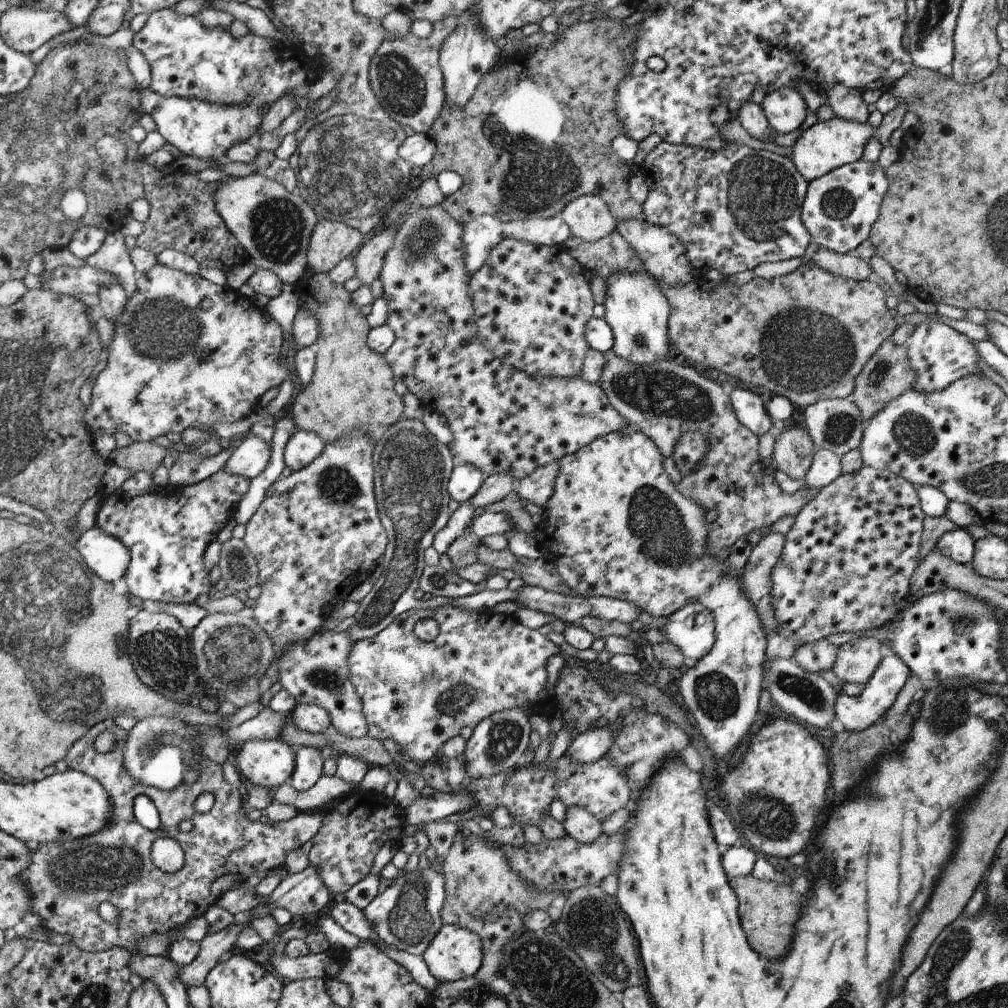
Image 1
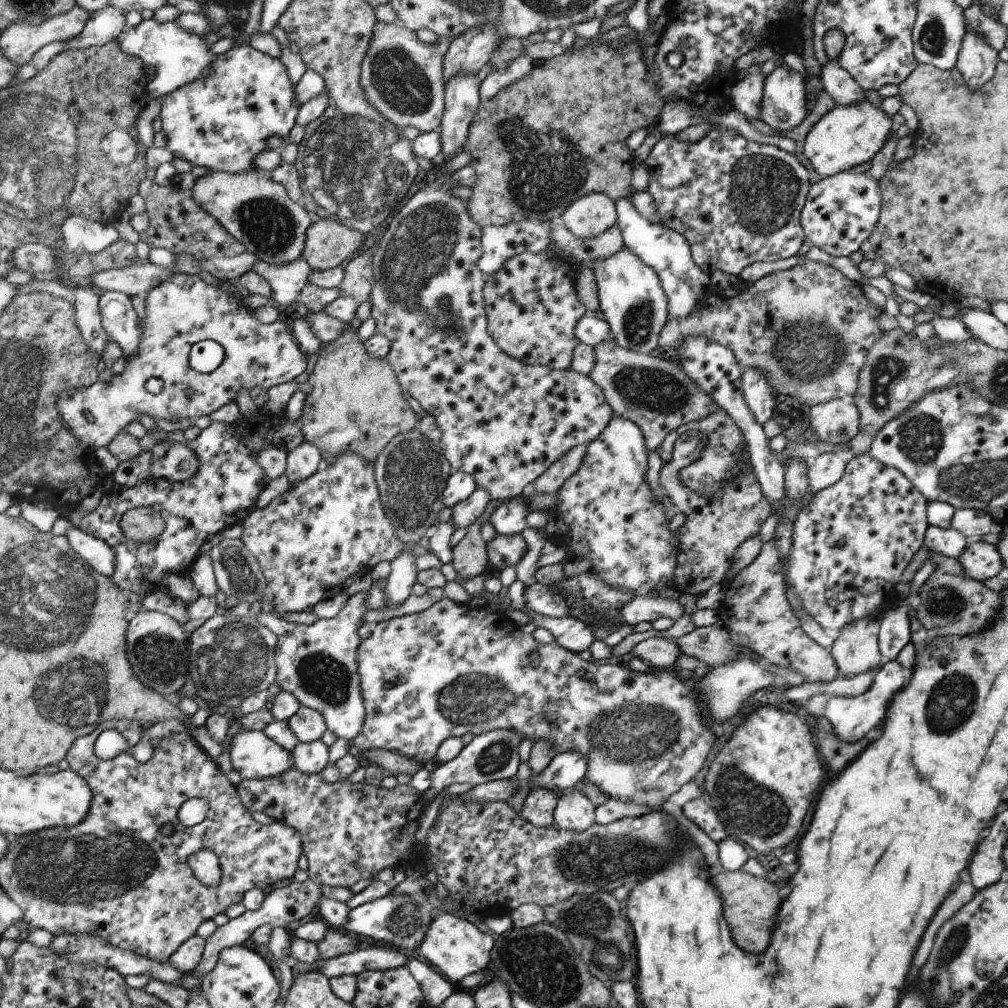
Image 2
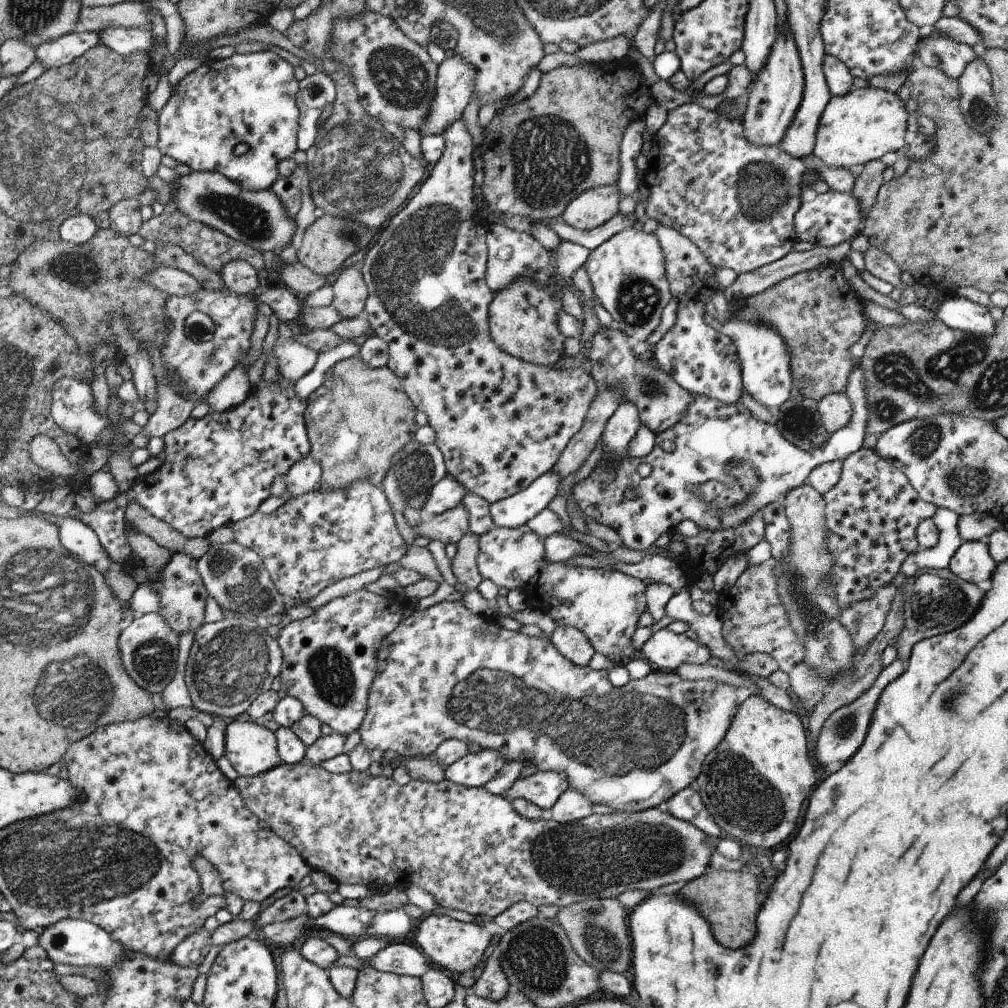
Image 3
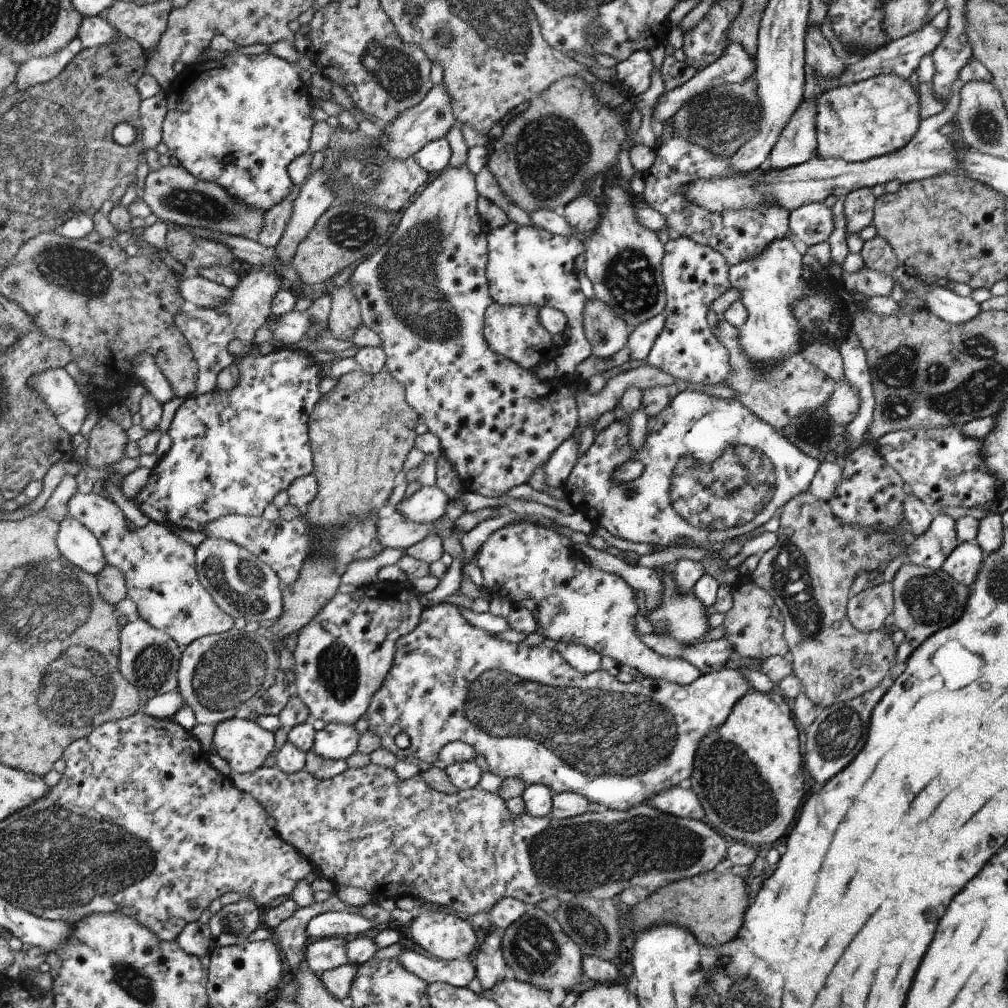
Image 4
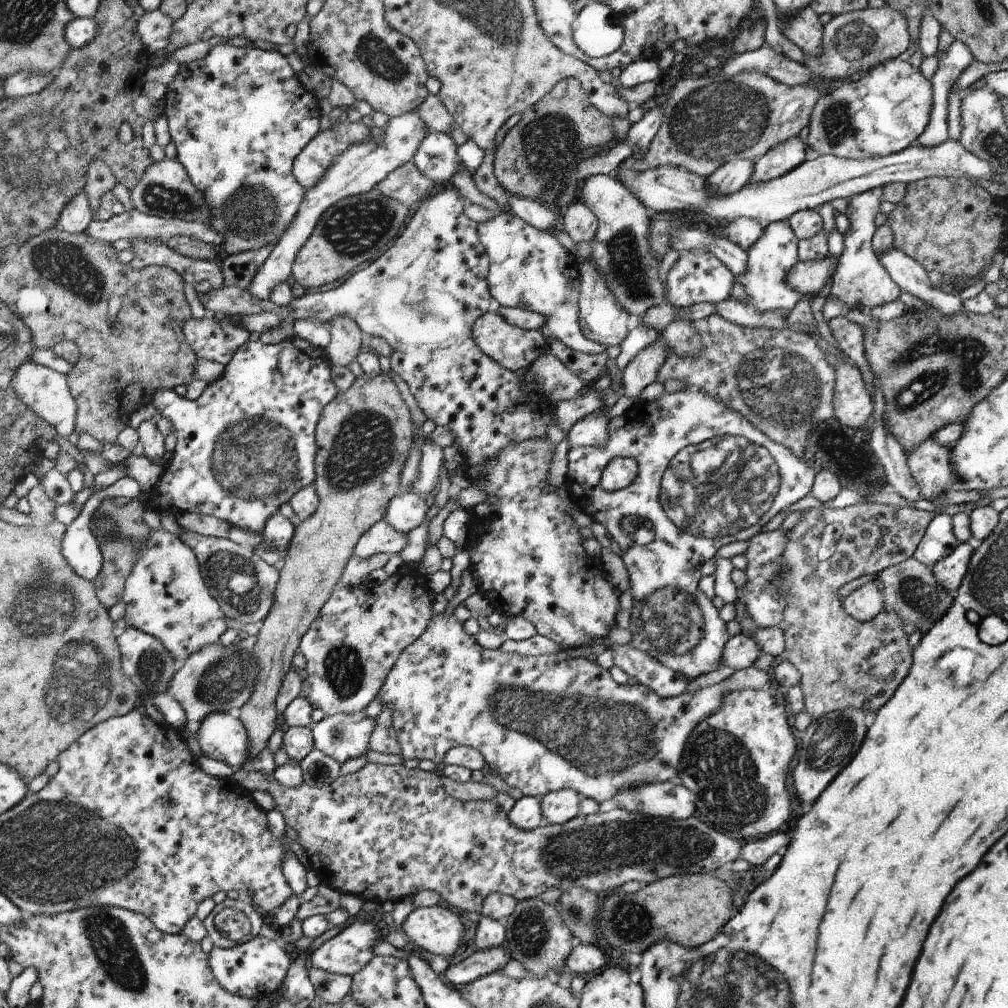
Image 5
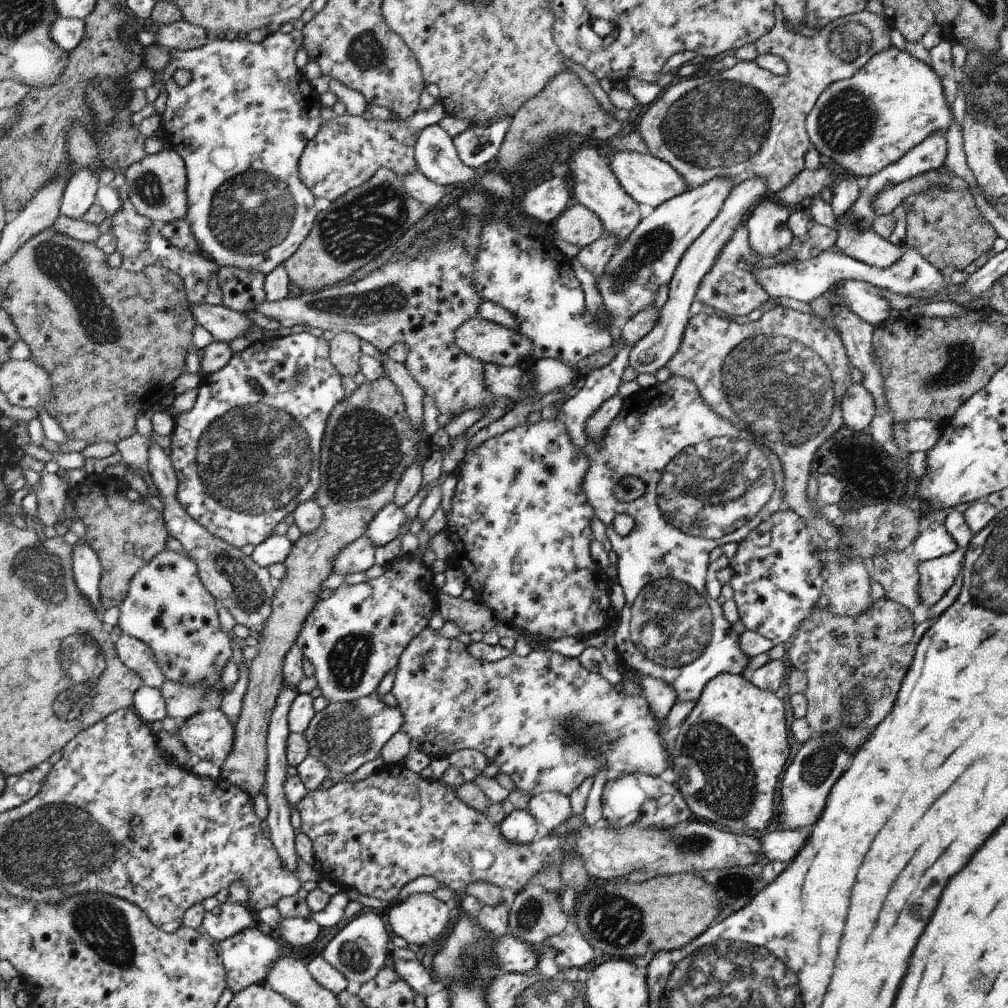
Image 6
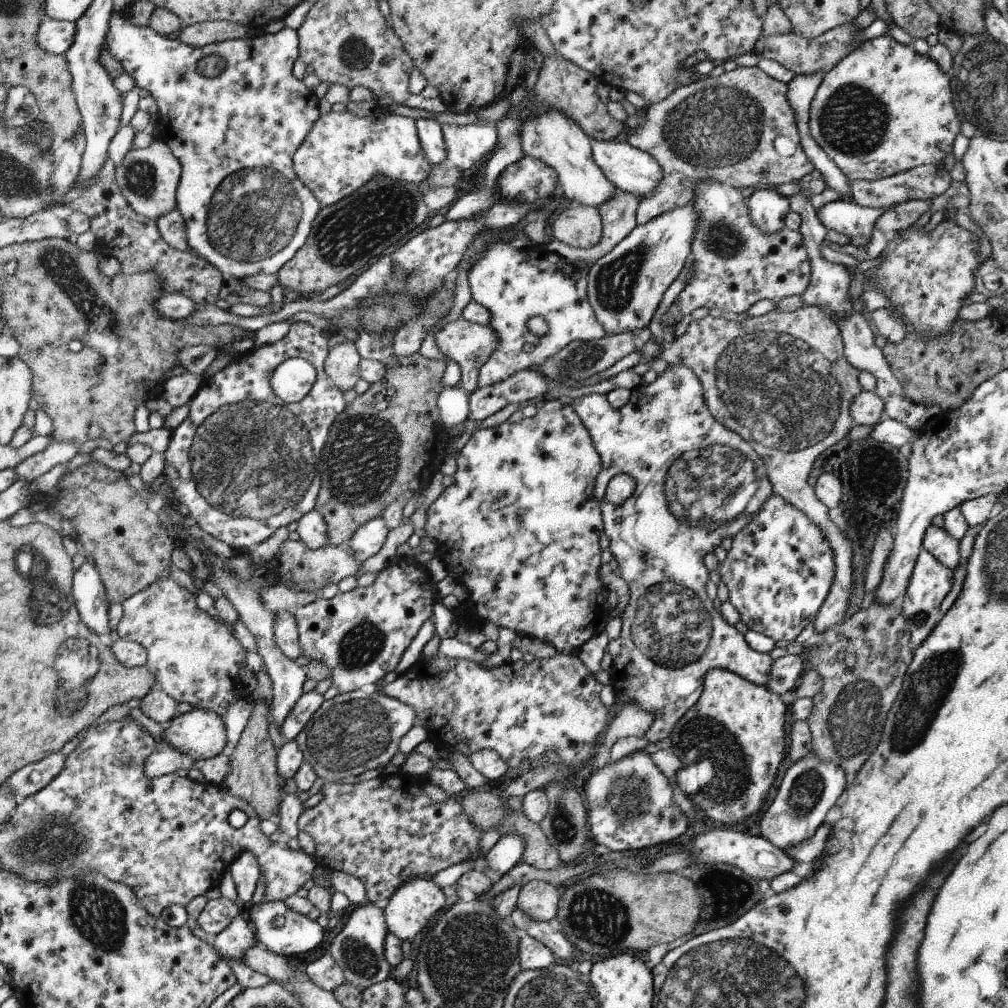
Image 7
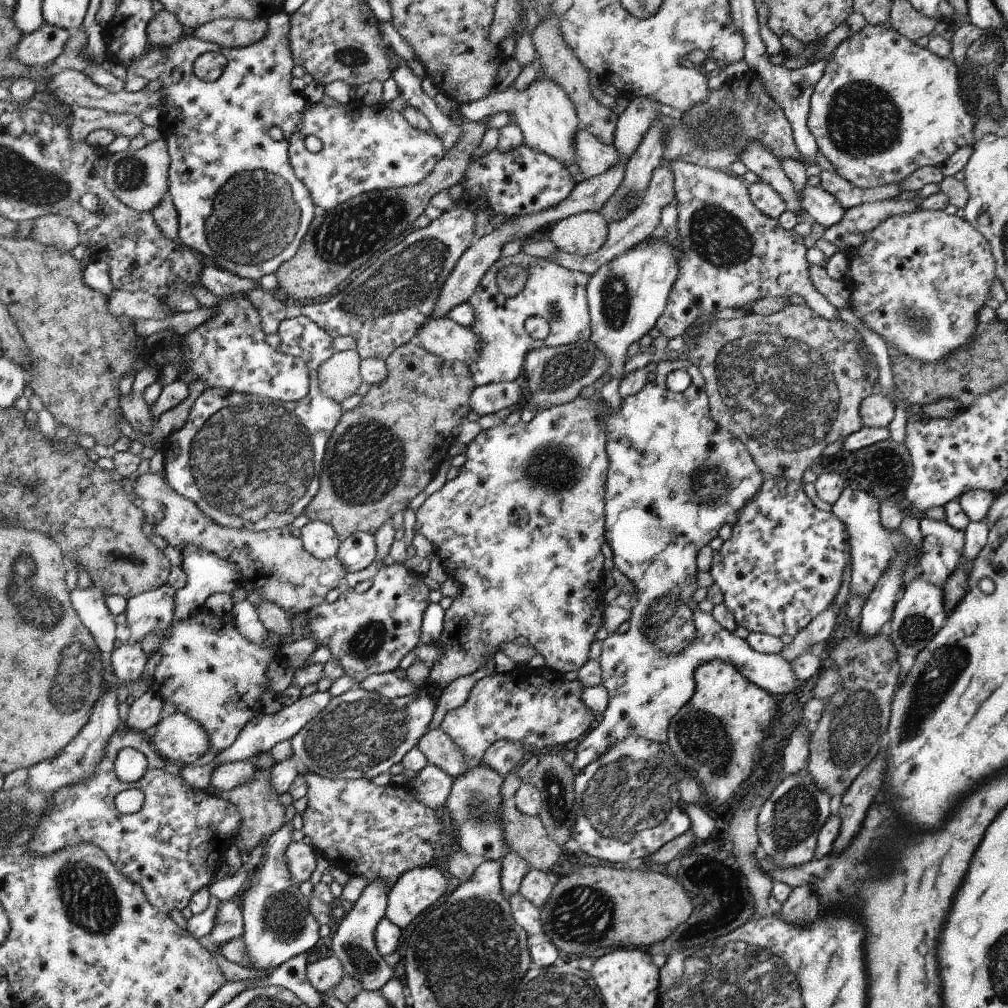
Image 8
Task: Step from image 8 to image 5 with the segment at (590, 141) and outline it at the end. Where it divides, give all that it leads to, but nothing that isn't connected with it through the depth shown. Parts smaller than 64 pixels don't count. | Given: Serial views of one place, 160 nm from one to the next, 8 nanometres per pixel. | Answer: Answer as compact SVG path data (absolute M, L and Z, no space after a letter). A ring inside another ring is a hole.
M948 139L935 147L910 145L902 152L883 157L847 159L836 155L820 155L805 161L778 178L744 185L731 195L714 195L705 184L705 178L682 167L664 165L648 170L621 168L620 179L636 198L643 202L650 214L660 211L700 211L711 223L731 222L738 217L756 219L764 226L769 222L789 219L795 212L818 209L826 202L850 199L858 193L890 184L890 182L916 183L934 177L962 179L979 178L996 181L995 170L990 163L968 152L961 142Z

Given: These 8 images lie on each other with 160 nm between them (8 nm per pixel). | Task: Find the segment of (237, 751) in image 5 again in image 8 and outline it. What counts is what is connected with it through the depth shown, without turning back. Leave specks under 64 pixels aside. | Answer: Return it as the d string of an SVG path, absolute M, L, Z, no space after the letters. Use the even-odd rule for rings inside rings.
M178 710L162 719L149 739L164 760L180 766L194 764L211 747L203 726Z

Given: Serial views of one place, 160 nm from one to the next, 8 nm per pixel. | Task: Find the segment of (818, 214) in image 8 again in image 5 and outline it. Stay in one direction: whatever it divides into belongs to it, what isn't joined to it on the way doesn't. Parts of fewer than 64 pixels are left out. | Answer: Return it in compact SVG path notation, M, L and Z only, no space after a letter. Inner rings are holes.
M896 247L877 254L880 264L886 269L889 277L902 290L917 296L920 300L930 304L930 308L938 309L947 315L958 314L964 309L959 295L945 293L932 281L927 270L918 264L911 256Z

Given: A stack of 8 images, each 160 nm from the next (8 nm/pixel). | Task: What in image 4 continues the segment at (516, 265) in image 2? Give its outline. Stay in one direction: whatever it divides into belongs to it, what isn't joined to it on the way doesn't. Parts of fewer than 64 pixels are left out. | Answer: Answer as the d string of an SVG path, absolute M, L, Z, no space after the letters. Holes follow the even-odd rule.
M492 304L486 312L484 334L488 346L496 354L512 359L528 370L537 369L541 363L557 360L552 350L552 334L540 322L540 307Z

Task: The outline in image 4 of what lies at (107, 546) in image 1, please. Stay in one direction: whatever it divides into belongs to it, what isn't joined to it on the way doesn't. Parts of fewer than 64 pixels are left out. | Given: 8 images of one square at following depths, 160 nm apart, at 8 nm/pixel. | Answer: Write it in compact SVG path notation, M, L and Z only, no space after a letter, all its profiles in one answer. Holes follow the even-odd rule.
M70 516L59 522L58 547L67 563L91 575L97 575L106 563L97 536L79 520Z

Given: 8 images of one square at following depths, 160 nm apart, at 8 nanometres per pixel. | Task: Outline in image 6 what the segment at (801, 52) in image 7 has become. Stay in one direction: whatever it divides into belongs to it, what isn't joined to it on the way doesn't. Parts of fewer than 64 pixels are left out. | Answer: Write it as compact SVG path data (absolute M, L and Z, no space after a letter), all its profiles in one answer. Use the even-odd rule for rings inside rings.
M865 10L837 18L810 37L787 30L782 20L778 19L772 30L758 38L753 45L758 54L781 56L787 62L786 75L778 76L766 69L754 68L749 61L740 61L720 72L706 70L696 76L682 78L650 106L642 116L637 132L650 153L670 163L682 176L688 190L698 188L714 177L731 179L734 186L756 177L762 179L767 184L769 194L774 195L786 188L805 169L804 154L811 141L805 118L814 108L819 94L831 82L849 79L872 56L892 45L888 33L892 29L884 16Z

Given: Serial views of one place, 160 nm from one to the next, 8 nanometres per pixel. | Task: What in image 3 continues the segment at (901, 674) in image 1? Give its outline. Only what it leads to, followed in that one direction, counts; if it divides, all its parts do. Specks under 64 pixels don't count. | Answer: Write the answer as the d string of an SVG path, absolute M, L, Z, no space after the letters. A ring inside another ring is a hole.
M897 658L892 664L881 670L876 682L865 694L861 694L860 698L854 702L841 706L831 713L821 726L816 739L816 746L814 746L814 756L816 756L818 764L830 766L834 762L846 762L856 754L856 750L860 750L860 746L864 744L864 738L868 734L870 721L881 694L892 681L895 681L905 671L905 667L906 665Z

